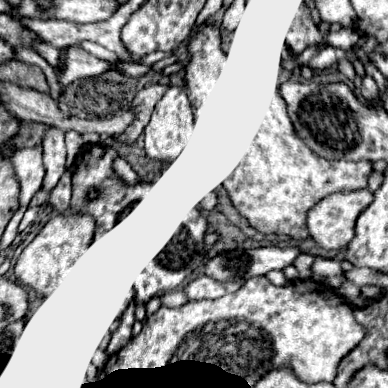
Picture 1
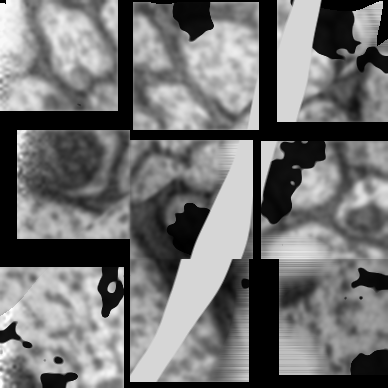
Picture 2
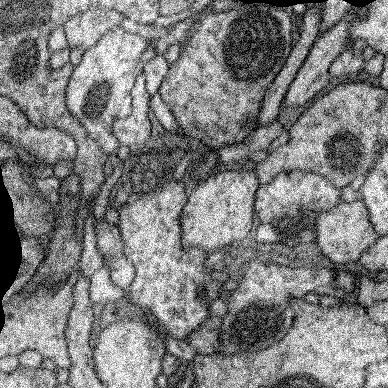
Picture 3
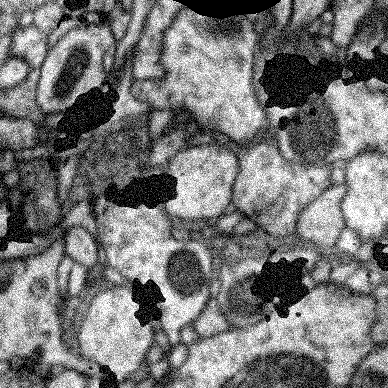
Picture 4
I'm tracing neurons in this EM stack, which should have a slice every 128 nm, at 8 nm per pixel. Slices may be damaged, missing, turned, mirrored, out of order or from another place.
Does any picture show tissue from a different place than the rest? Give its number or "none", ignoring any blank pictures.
2

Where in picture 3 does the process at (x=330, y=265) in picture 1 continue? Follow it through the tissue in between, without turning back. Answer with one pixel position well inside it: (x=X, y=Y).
(x=386, y=253)

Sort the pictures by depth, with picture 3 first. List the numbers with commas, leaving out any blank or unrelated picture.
3, 4, 1

